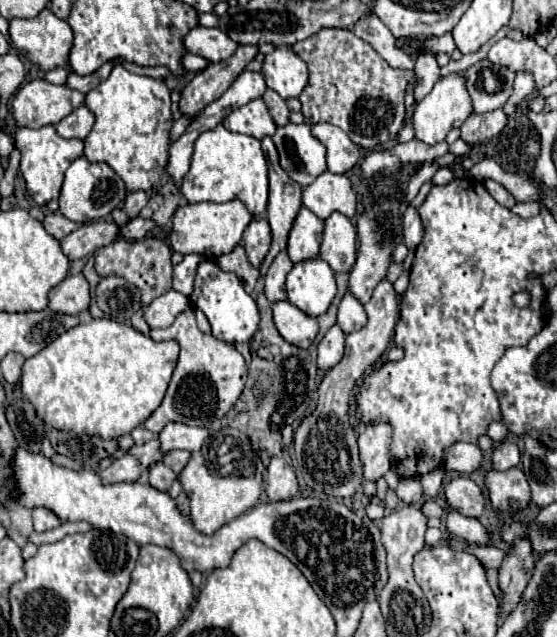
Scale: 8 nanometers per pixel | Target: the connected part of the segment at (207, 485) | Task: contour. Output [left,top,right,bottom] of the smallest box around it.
[179,451,263,535]

